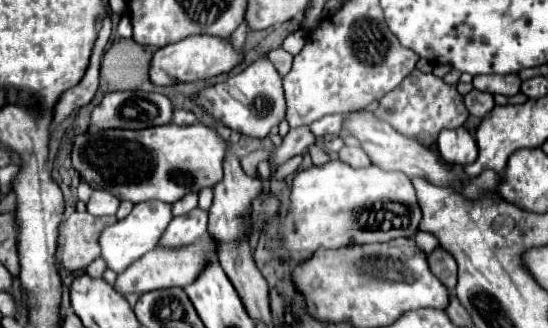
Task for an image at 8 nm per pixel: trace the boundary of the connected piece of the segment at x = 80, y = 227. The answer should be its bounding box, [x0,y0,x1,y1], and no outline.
[59,212,115,272]

